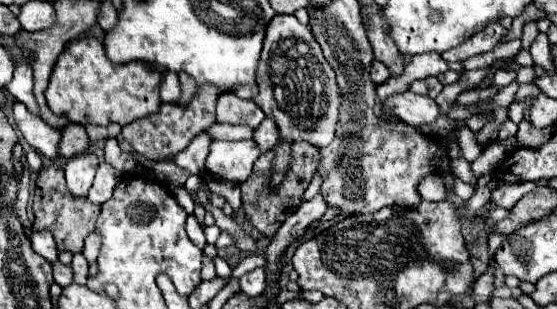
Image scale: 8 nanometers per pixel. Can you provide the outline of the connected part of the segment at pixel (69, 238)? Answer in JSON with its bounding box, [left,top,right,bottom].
[33,165,101,253]

